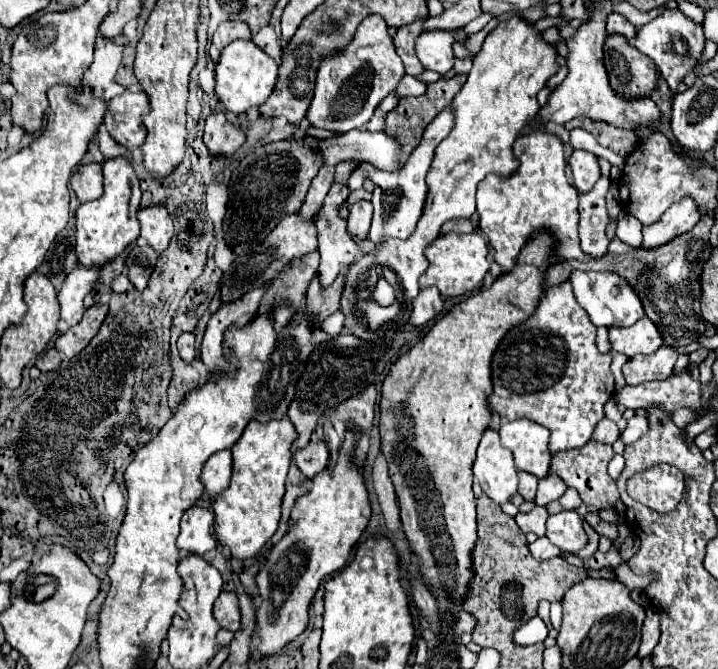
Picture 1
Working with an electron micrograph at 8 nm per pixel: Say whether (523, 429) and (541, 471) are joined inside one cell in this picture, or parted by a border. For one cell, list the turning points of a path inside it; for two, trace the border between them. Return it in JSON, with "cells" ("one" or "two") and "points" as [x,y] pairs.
{"cells":"one","points":[[536,453]]}

